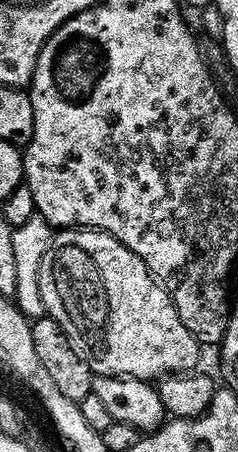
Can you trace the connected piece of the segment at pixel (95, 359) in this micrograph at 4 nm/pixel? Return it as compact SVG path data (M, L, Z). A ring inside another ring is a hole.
M96 229L57 231L42 256L37 282L45 313L58 322L73 345L83 350L95 375L121 375L149 381L161 374L192 370L199 365L196 363L200 360L202 345L190 330L186 330L182 318L178 318L178 310L168 292L149 272L142 258L110 233Z

